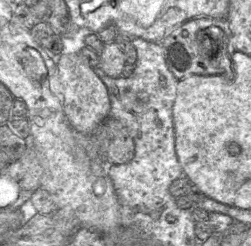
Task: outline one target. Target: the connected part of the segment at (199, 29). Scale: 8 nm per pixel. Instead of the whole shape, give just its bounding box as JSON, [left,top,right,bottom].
[163,16,232,81]

